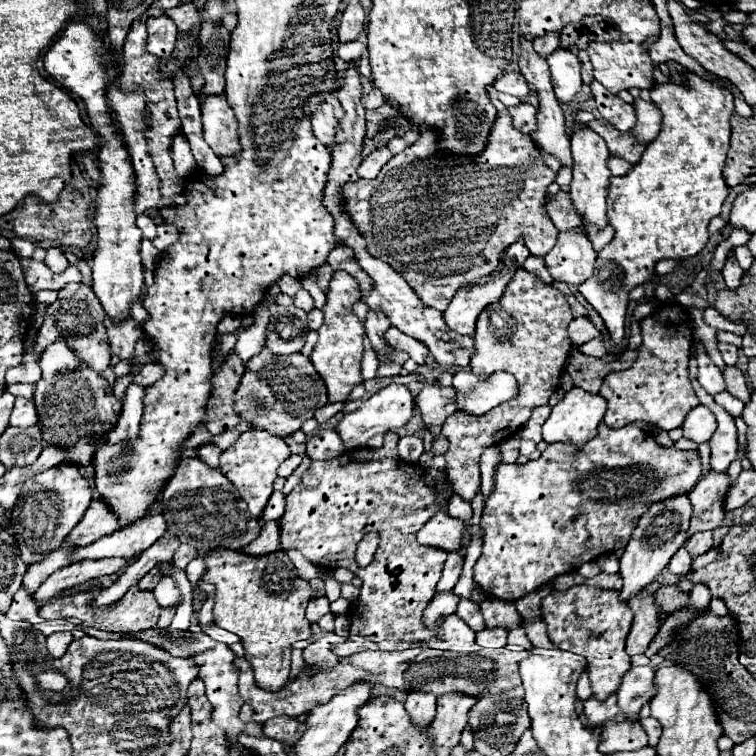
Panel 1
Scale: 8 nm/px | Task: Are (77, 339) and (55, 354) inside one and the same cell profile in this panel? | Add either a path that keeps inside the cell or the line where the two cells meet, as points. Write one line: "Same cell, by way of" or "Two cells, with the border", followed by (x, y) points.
Two cells, with the border (38, 359), (50, 345), (53, 345), (56, 341), (64, 340), (65, 344), (68, 344), (68, 347), (72, 350), (75, 358), (82, 365), (88, 366)

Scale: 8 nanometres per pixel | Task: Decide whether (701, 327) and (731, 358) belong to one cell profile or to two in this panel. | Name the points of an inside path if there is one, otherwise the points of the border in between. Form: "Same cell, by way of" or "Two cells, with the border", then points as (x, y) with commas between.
Two cells, with the border (719, 343), (718, 349), (720, 350), (722, 359), (724, 360), (724, 363), (726, 363), (727, 366)

